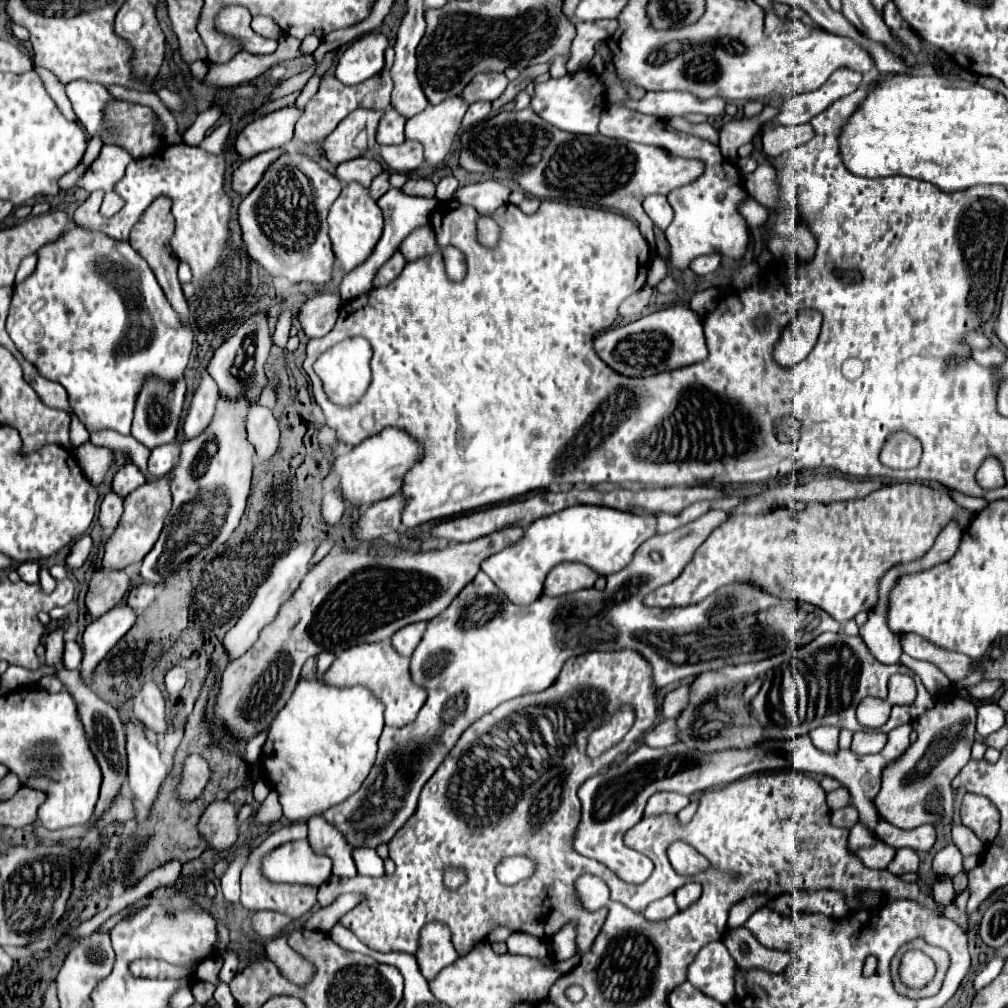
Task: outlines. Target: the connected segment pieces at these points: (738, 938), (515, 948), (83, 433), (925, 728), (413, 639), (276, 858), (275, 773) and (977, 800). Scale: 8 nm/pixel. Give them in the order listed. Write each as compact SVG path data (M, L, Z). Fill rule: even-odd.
M744 927L728 929L722 941L741 969L762 969L770 973L782 973L790 963L788 953L762 947L754 939L754 935Z
M512 933L506 939L506 945L508 945L508 951L516 955L522 953L522 955L532 955L532 957L548 957L546 941L526 935L526 933Z
M70 413L70 445L76 449L80 443L86 443L90 437L88 429L82 425L82 421L76 417L76 413Z
M950 697L938 701L932 709L928 709L924 715L918 717L918 741L908 747L904 753L904 759L900 763L892 763L888 771L884 771L884 783L880 789L880 795L876 797L876 809L884 819L890 823L896 823L896 827L918 827L922 823L948 823L952 819L952 801L954 801L954 791L950 787L950 781L956 777L956 773L970 761L970 747L974 743L974 703L960 699L960 697Z
M420 621L420 623L412 623L412 625L406 625L404 629L396 631L396 633L392 635L392 645L394 645L394 649L396 649L400 655L410 657L410 655L414 653L416 645L420 643L420 639L422 639L422 635L424 635L424 631L426 631L426 625L428 625L428 621Z
M308 841L284 843L260 859L262 875L274 883L320 887L332 875L332 861L312 851Z
M320 679L300 681L284 709L278 711L278 715L274 717L260 757L266 771L264 779L278 791L284 817L288 821L308 819L316 813L330 809L332 805L338 805L340 801L348 799L356 789L360 789L374 765L376 743L380 739L382 727L384 705L368 687L334 687L320 683Z
M966 793L960 807L960 821L976 833L976 837L986 845L990 843L1000 829L1000 813L992 801L982 795Z

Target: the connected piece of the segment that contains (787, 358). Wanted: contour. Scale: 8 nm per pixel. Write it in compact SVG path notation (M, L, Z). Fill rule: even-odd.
M800 311L794 321L782 331L782 339L776 345L774 359L784 367L800 363L814 347L820 333L822 315L816 311Z

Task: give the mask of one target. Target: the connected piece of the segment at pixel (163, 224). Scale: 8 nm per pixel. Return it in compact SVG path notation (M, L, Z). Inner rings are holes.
M158 199L156 203L152 203L152 207L148 207L148 211L144 211L140 221L132 229L130 245L150 265L150 269L154 271L154 275L156 275L156 279L158 279L158 283L160 283L160 287L162 287L162 291L164 291L164 295L168 299L168 303L176 311L180 323L190 327L190 321L188 321L188 303L184 299L180 281L176 277L178 259L172 255L172 251L168 251L168 239L172 237L172 231L174 231L174 219L172 219L172 213L170 213L170 203L168 203L168 199Z

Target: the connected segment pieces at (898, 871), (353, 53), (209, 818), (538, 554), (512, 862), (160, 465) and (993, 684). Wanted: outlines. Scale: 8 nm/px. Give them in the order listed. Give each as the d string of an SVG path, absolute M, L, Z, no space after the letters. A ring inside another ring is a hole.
M898 849L896 851L896 859L892 859L888 871L894 875L902 875L902 873L914 873L918 869L918 855L912 849Z
M370 33L350 45L338 61L336 77L344 85L358 85L384 69L384 51L388 39L382 33Z
M212 801L198 827L212 849L230 849L238 837L238 807L230 801Z
M574 505L550 517L536 519L524 531L524 537L520 541L484 559L482 571L500 587L500 591L508 595L508 599L512 599L512 603L528 605L542 595L544 577L558 563L576 561L592 565L596 573L612 575L624 569L632 561L634 551L654 535L656 535L654 515L636 515L596 505Z
M514 855L514 857L502 859L496 869L498 869L498 875L500 875L500 883L516 885L524 879L530 879L536 873L536 863L530 857Z
M166 443L166 445L160 445L156 449L152 449L150 453L150 461L148 461L148 469L152 471L152 475L156 477L164 477L176 463L180 455L180 445L178 443Z
M982 681L982 683L978 683L978 685L968 687L968 691L970 691L974 697L978 697L978 699L988 699L988 697L992 697L994 691L998 691L1000 687L1002 687L1000 681Z

